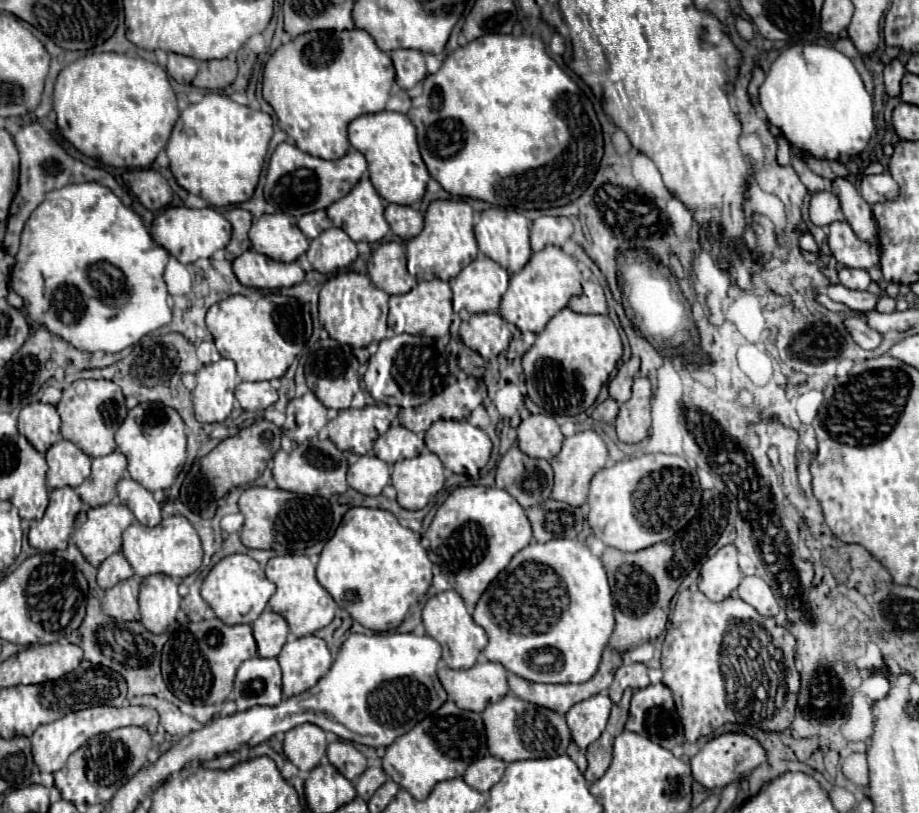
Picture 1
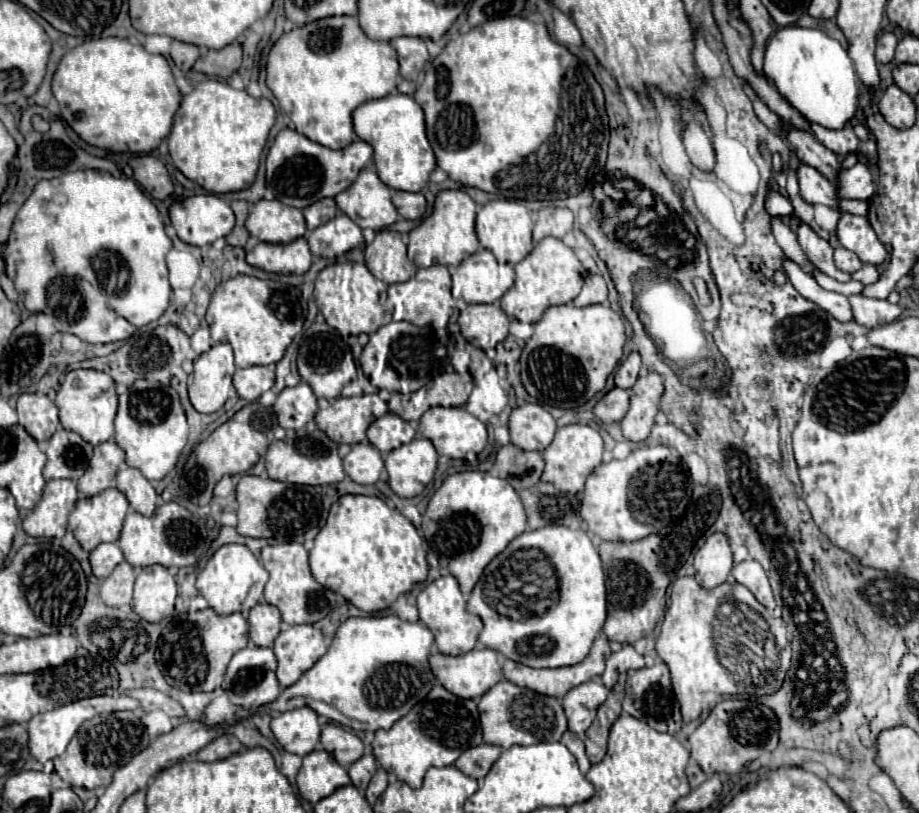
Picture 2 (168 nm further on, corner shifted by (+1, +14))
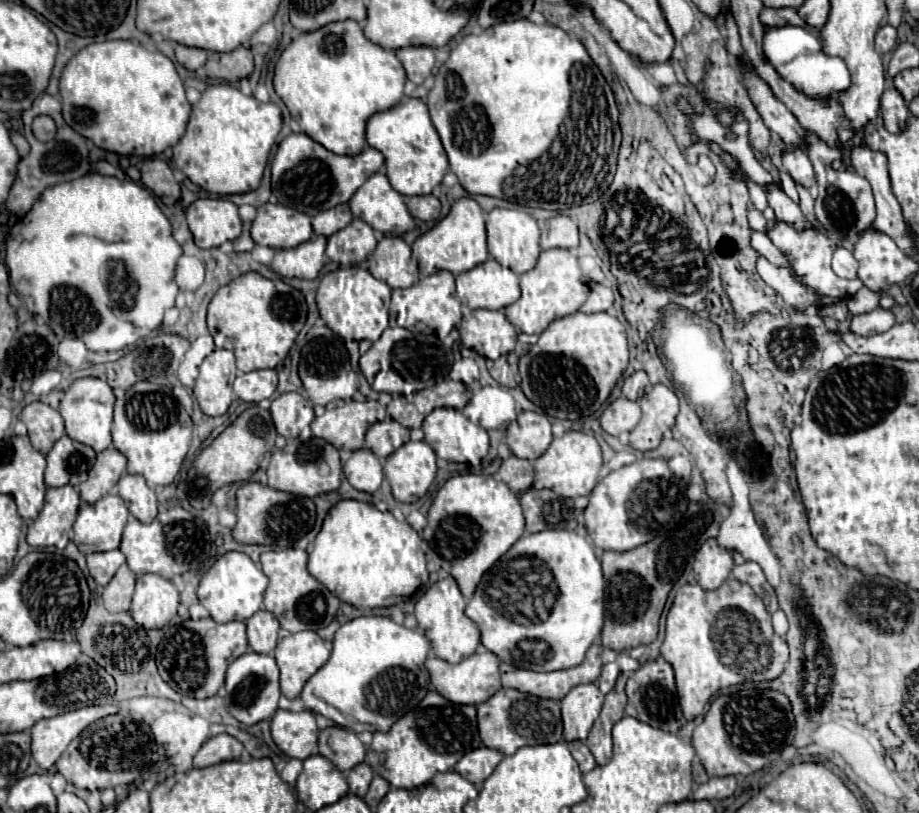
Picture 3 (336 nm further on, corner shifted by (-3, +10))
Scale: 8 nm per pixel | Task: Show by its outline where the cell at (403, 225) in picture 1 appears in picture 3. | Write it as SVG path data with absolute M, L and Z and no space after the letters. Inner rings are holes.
M434 195L408 197L406 207L414 219L420 221L436 221L440 217L440 201Z

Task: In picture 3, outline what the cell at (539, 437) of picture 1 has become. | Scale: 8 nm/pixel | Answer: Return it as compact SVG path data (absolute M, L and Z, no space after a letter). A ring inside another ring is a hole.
M522 411L516 421L508 425L506 443L516 457L530 461L538 459L552 441L552 425L546 415L534 411Z

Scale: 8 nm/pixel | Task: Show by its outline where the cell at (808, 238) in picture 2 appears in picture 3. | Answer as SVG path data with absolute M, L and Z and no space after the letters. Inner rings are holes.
M772 185L766 195L768 195L768 205L774 209L778 221L784 221L794 229L814 229L814 225L800 211L800 205L792 201L778 185Z

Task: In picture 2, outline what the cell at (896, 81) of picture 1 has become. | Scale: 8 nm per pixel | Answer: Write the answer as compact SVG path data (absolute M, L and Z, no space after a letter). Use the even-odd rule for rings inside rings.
M882 33L876 41L876 59L880 63L890 63L894 59L894 49L896 49L896 37L894 33Z

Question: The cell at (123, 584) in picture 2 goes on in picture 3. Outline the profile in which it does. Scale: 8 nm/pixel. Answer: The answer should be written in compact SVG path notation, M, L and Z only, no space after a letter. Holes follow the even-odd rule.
M122 565L112 577L112 581L104 587L104 593L102 593L104 607L112 613L128 611L134 595L134 583L136 583L134 573L128 569L128 565Z

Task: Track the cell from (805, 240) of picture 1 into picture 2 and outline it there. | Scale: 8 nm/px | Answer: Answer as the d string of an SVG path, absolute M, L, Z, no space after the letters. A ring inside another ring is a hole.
M768 189L768 193L766 193L766 211L770 215L778 215L778 217L794 215L790 201L784 195L780 195L776 189Z

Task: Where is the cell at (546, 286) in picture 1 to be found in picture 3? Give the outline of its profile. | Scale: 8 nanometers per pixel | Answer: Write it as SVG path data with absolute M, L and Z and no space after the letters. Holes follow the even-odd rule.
M548 249L540 253L540 259L534 269L520 275L522 295L518 301L504 309L506 319L522 333L540 335L554 319L566 317L570 313L580 311L584 301L588 299L588 281L580 271L578 259L568 249Z

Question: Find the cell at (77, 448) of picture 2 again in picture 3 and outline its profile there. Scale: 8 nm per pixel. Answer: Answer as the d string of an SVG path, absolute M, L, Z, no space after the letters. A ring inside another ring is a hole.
M64 435L54 443L50 453L46 455L46 461L48 467L44 481L48 487L78 487L88 479L88 471L94 467L96 453L92 447Z

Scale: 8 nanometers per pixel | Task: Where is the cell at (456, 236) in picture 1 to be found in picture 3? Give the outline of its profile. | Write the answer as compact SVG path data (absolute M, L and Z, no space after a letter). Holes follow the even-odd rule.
M462 197L454 201L450 213L440 223L436 223L436 227L432 227L414 241L412 257L418 261L422 275L432 275L440 269L458 275L486 261L488 259L486 229L484 229L484 213L480 205L472 197Z

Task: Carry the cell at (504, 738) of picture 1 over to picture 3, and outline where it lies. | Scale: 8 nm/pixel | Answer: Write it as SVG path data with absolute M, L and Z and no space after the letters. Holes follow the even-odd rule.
M500 689L488 701L478 705L478 731L486 747L498 749L504 755L512 755L524 745L560 743L562 741L560 703L552 699L538 699L516 689Z

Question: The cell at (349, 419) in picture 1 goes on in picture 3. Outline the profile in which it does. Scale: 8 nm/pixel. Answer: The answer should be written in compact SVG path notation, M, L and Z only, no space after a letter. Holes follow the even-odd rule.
M356 371L356 375L358 375L358 389L354 391L352 397L346 397L346 399L353 398L358 401L350 399L349 401L344 401L342 405L329 403L325 406L314 406L316 419L314 418L314 423L312 423L312 433L316 437L322 437L322 439L330 441L336 449L348 449L348 451L362 449L364 447L364 435L366 435L368 427L370 427L370 423L368 423L368 407L366 407L364 400L373 399L375 393L360 371Z

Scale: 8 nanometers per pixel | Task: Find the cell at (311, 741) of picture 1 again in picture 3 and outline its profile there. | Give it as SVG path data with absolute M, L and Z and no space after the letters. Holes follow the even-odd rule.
M278 709L270 721L272 739L278 749L296 759L306 759L318 745L318 725L312 711L282 711Z

